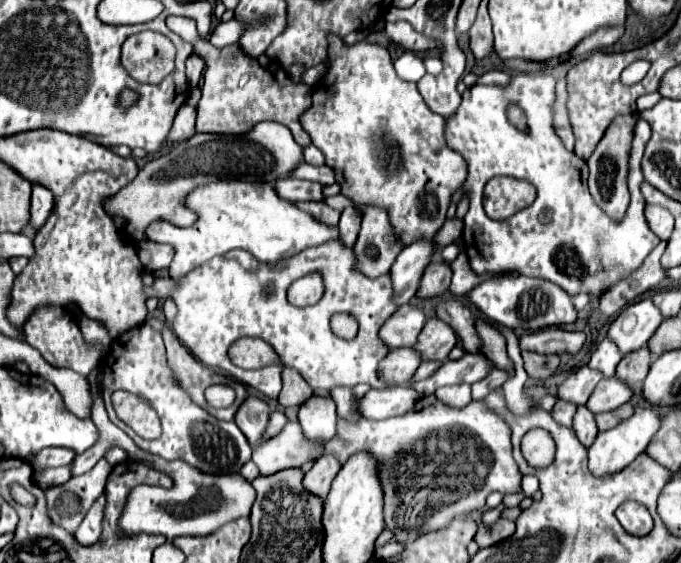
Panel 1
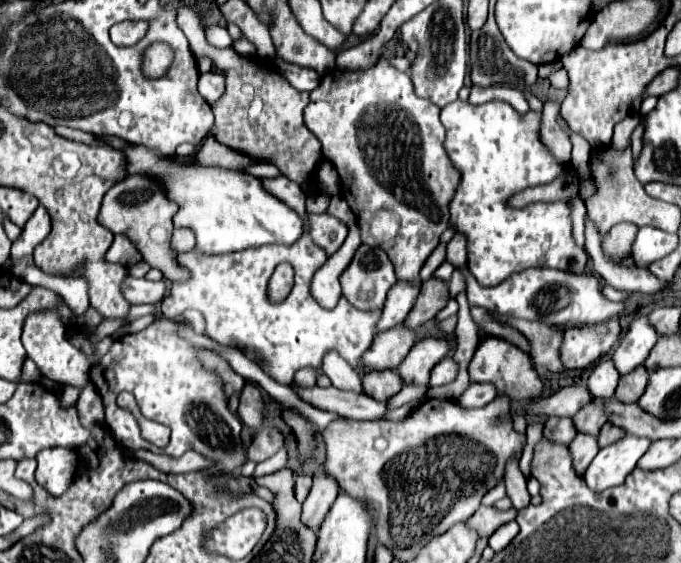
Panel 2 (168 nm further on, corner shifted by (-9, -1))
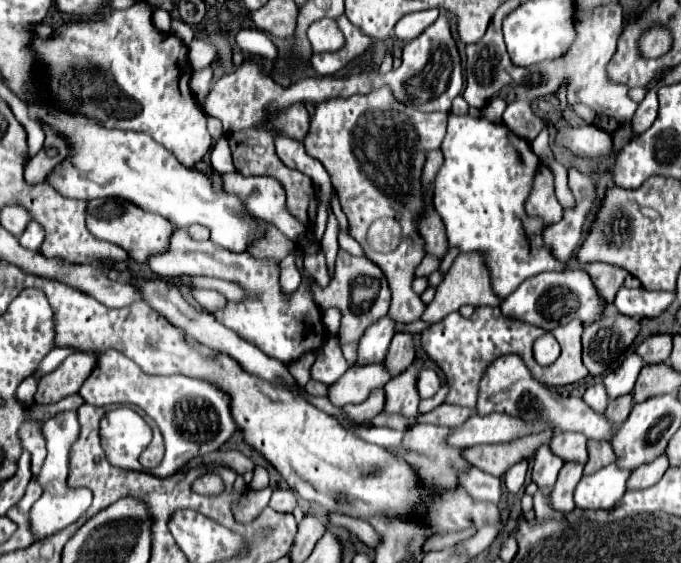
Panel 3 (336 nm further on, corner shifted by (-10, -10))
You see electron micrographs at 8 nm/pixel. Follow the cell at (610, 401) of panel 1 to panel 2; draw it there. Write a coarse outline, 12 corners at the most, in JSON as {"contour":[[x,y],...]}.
{"contour":[[592,399],[576,415],[578,431],[596,435],[608,421],[606,399]]}

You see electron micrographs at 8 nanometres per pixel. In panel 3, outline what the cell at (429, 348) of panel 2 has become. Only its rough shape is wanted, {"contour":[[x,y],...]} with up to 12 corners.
{"contour":[[417,366],[385,384],[385,414],[417,416]]}

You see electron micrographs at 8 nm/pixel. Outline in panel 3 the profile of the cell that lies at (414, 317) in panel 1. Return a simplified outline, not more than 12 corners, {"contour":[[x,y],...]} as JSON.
{"contour":[[383,364],[351,366],[327,398],[333,406],[363,402],[391,376]]}

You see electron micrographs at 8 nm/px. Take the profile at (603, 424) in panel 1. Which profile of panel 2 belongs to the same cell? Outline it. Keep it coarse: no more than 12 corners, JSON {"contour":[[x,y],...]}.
{"contour":[[612,423],[600,429],[600,447],[618,441],[626,435],[622,427]]}

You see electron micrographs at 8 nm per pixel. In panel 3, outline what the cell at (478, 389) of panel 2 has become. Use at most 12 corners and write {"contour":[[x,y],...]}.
{"contour":[[441,404],[415,418],[417,424],[455,428],[475,410]]}

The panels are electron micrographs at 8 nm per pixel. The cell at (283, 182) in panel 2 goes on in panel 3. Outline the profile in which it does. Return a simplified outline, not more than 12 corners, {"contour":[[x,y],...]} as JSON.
{"contour":[[221,174],[253,216],[297,240],[305,226],[285,210],[285,188],[271,176]]}

